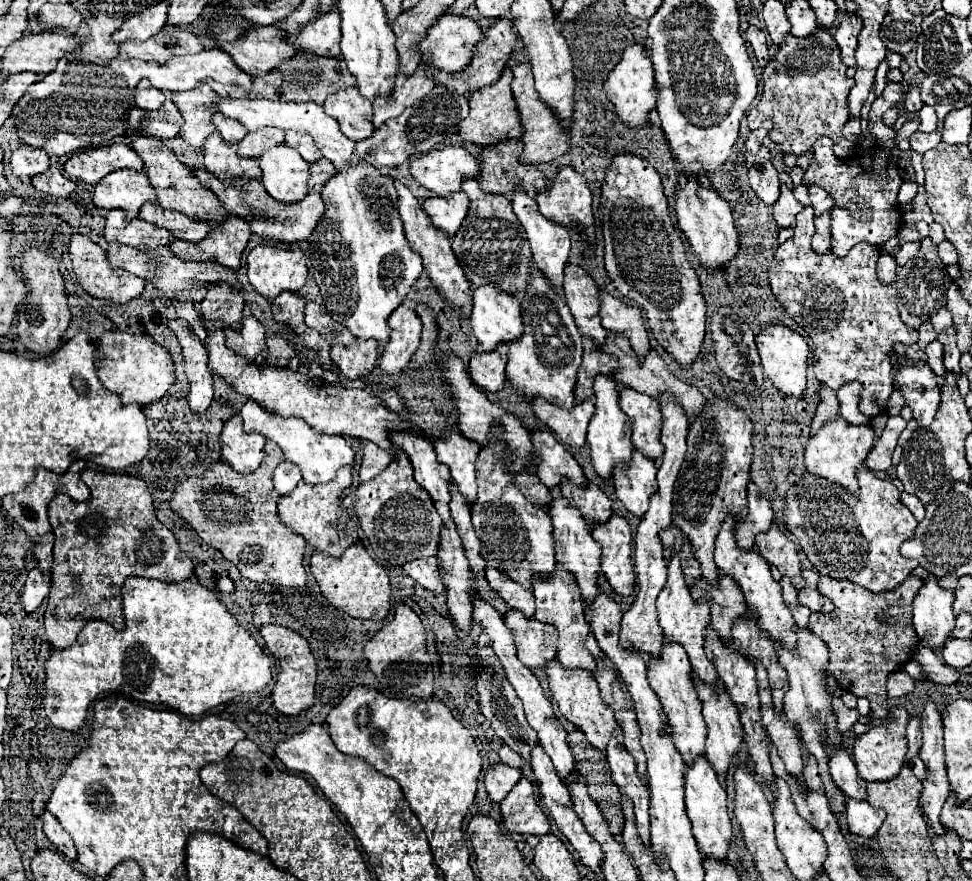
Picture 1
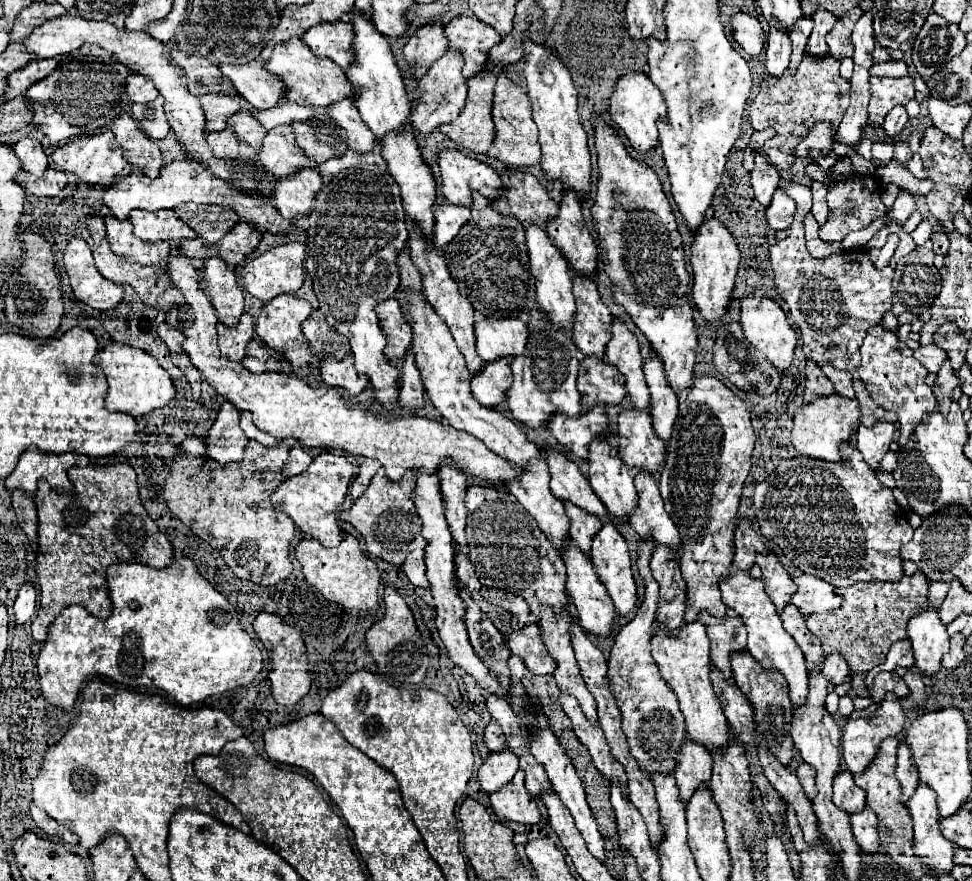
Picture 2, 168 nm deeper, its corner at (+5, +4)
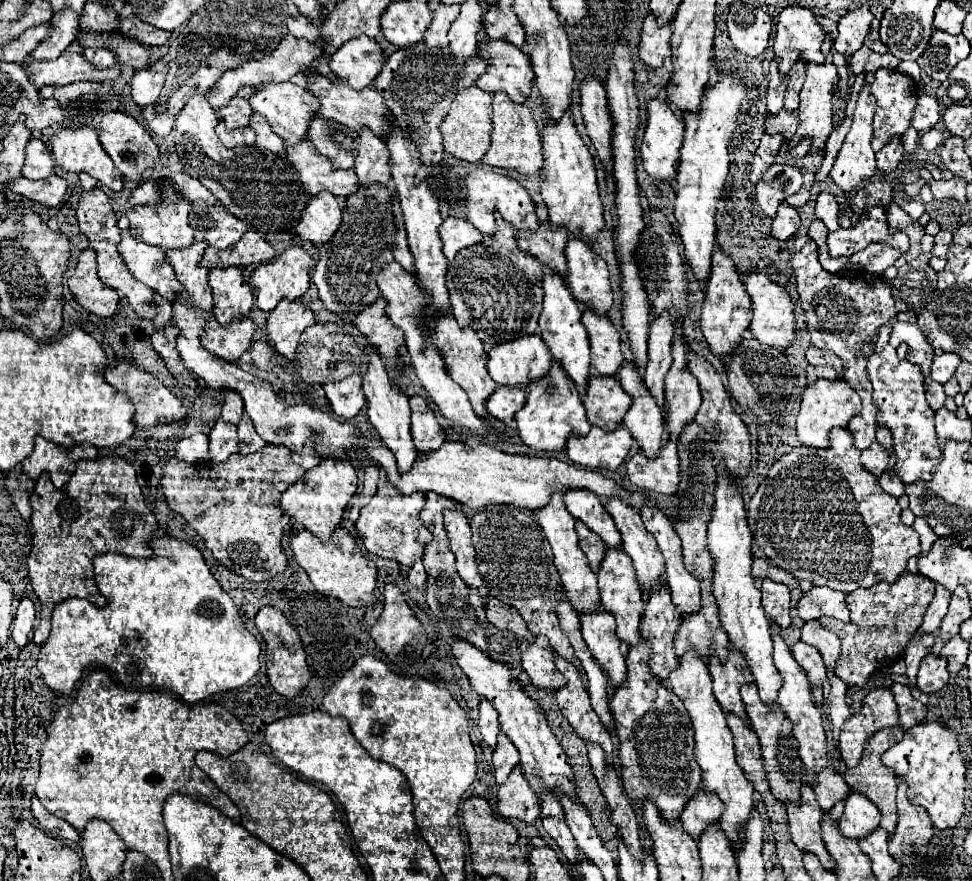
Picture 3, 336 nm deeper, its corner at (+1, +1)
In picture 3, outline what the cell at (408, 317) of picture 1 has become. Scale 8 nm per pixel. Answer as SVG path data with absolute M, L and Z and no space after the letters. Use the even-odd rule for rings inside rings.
M379 297L371 307L361 311L353 321L359 327L359 331L377 347L381 357L397 357L401 353L401 347L405 345L403 329L395 327L387 313L385 313L387 301Z

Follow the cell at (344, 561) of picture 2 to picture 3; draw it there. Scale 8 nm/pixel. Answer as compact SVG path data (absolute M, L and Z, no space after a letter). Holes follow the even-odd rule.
M337 527L327 543L321 543L311 531L299 531L291 539L291 549L297 563L307 571L311 583L323 593L333 593L339 601L350 607L366 607L374 602L373 591L377 581L377 567L373 561L363 557L359 545L347 529Z

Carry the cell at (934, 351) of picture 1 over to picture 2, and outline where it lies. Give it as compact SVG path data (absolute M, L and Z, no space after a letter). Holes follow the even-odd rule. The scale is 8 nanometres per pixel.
M935 344L919 346L913 352L913 356L927 368L927 372L933 372L933 374L937 374L939 368L941 368L941 364L947 360L947 352L941 350L939 346L935 346Z

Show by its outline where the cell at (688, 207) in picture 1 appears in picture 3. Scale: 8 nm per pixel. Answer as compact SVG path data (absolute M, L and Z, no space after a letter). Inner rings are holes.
M715 249L711 257L711 275L705 283L705 299L701 309L701 329L705 341L709 343L715 355L729 355L737 347L737 343L741 343L741 335L747 331L747 327L749 327L749 295L745 293L745 287L739 279L737 265L723 249Z

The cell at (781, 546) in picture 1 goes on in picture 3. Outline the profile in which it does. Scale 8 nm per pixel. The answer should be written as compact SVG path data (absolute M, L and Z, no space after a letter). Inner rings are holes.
M763 579L761 593L763 593L761 607L765 609L767 617L771 617L781 629L785 629L791 623L791 619L789 619L789 587L783 583L775 583L771 579Z

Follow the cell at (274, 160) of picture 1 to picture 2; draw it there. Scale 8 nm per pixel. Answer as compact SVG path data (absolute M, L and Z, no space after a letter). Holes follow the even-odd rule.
M301 170L293 178L279 178L275 184L273 204L283 218L303 218L315 208L315 198L323 188L323 180L315 170Z

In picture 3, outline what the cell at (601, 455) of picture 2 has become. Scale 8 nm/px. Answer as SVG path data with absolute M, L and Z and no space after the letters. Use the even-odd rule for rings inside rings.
M603 497L601 503L611 513L621 533L623 549L633 561L641 589L651 591L659 583L665 583L661 553L657 553L653 535L643 527L639 511L619 497Z

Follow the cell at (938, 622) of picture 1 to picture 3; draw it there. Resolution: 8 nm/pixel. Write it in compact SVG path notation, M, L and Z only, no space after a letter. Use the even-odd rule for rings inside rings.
M933 651L927 653L927 657L919 665L919 675L917 675L917 687L925 693L935 693L943 689L949 681L949 671L947 671L947 661L945 657L935 655Z

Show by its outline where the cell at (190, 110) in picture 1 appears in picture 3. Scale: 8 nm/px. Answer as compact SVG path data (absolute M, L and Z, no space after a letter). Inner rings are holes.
M245 87L241 89L225 107L217 109L219 117L223 119L225 127L231 131L231 129L239 129L239 127L245 127L249 123L249 117L253 113L251 105L249 105L249 95L253 93L251 87Z

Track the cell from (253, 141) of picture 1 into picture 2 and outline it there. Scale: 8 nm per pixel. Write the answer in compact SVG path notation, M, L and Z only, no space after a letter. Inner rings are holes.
M277 126L267 132L263 148L259 152L259 160L267 168L267 172L279 178L297 174L297 170L303 168L317 168L317 162L309 160L301 152L301 148L297 148L291 126Z

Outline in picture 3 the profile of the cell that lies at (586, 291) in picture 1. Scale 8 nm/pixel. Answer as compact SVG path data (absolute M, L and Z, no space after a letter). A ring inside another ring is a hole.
M589 305L583 307L583 325L589 335L591 365L595 367L595 371L599 375L617 375L623 363L623 353L615 325L607 315L595 313Z

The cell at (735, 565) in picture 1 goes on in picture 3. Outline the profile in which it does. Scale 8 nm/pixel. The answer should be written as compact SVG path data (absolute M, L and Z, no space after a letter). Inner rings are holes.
M771 621L771 637L775 643L775 653L773 653L773 661L775 667L779 669L781 677L783 677L783 685L779 689L777 695L777 703L781 705L781 709L787 713L787 717L793 723L793 735L799 741L799 757L805 763L805 779L803 783L811 783L815 781L815 775L827 767L827 743L825 743L825 733L823 733L823 721L821 721L821 713L813 703L813 693L811 693L811 683L807 679L807 673L801 669L801 665L795 661L791 649L787 647L787 643L781 637L781 629L777 629L777 625Z

